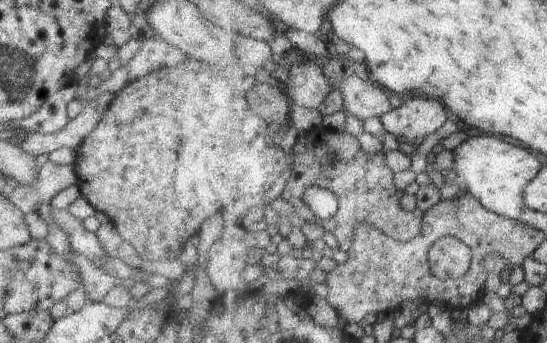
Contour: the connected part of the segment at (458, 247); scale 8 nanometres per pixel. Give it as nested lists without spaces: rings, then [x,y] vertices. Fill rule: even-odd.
[[[448,236],[436,242],[431,249],[431,266],[443,280],[465,277],[474,261],[474,251],[456,236]]]

